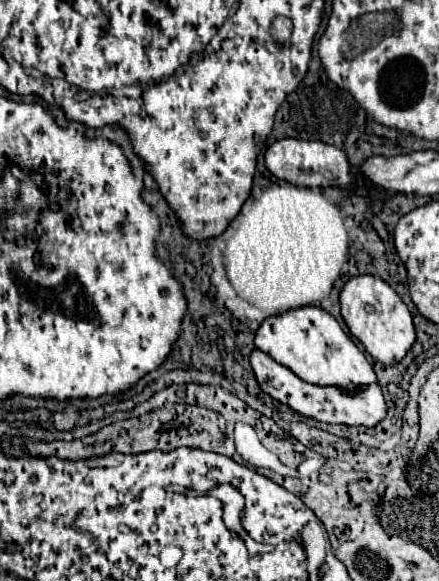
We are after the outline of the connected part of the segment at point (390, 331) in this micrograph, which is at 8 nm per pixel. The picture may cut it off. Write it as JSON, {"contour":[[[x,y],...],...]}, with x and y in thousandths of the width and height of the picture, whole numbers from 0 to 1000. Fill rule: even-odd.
{"contour":[[[811,473],[793,480],[774,501],[774,532],[797,573],[829,594],[829,601],[866,625],[907,625],[948,583],[938,542],[907,504],[866,477]]]}

